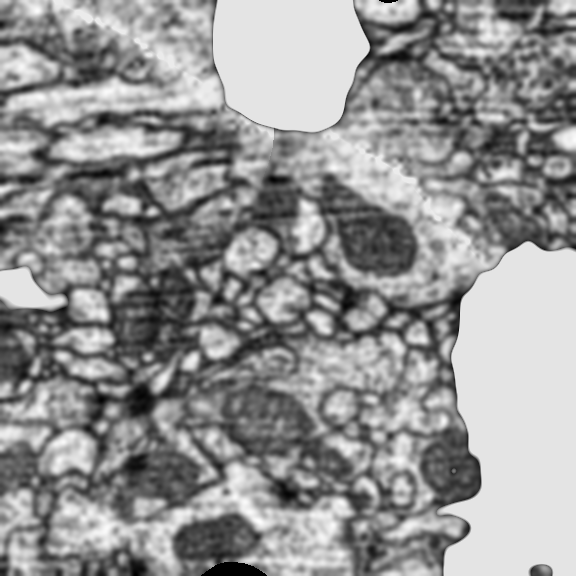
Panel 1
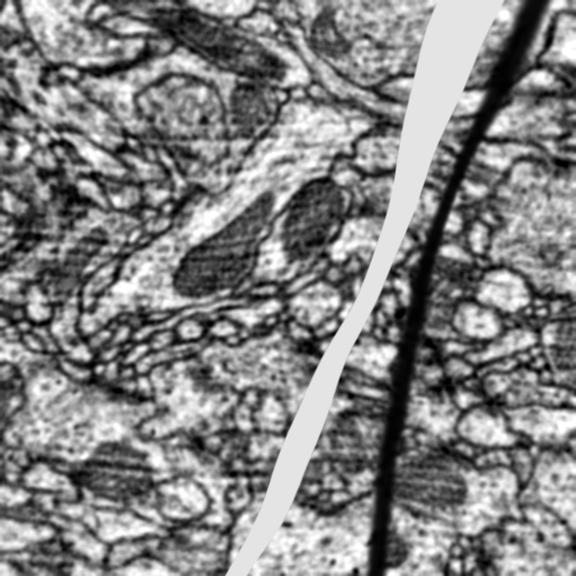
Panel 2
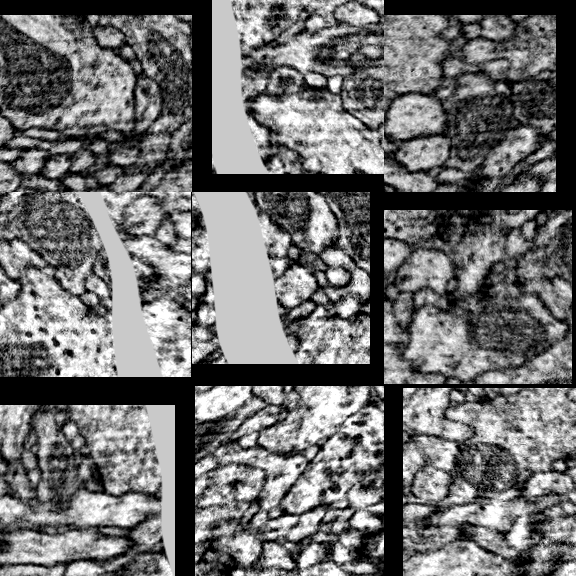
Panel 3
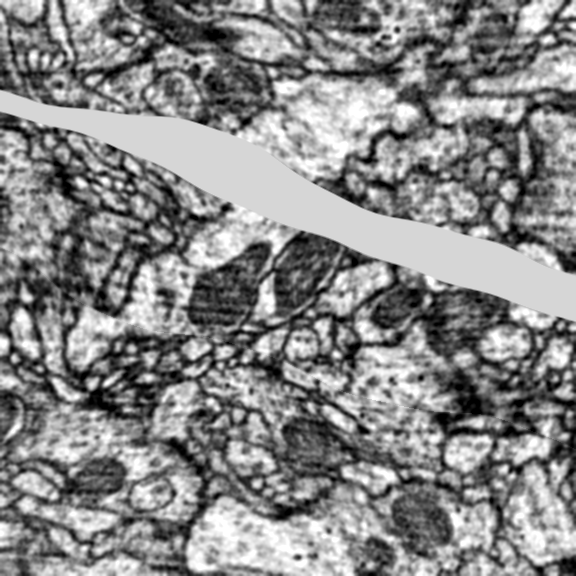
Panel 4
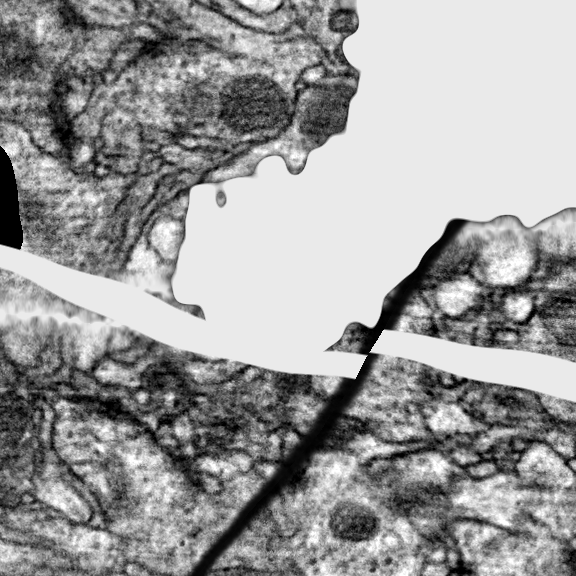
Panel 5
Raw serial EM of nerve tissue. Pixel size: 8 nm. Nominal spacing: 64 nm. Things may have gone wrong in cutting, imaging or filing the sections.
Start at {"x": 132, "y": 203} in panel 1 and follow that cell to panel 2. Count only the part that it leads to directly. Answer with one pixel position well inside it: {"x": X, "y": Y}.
{"x": 473, "y": 188}

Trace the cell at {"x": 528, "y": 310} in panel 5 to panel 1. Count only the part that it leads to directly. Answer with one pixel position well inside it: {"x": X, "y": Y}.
{"x": 97, "y": 368}

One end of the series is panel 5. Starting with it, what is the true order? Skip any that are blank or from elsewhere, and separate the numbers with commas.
5, 4, 2, 3, 1

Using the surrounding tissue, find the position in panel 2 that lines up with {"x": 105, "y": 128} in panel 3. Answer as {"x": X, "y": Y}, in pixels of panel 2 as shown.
{"x": 126, "y": 310}

